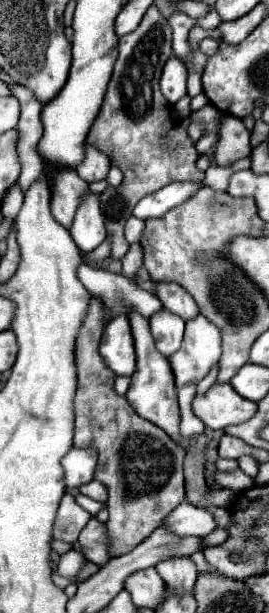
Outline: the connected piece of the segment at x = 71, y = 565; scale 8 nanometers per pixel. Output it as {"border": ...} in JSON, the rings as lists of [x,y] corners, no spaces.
{"border":[[[69,550],[69,552],[65,552],[65,554],[59,556],[57,572],[59,572],[61,576],[65,576],[65,578],[73,578],[73,576],[78,575],[83,560],[85,560],[85,558],[83,558],[81,552],[77,552],[77,550]]]}

